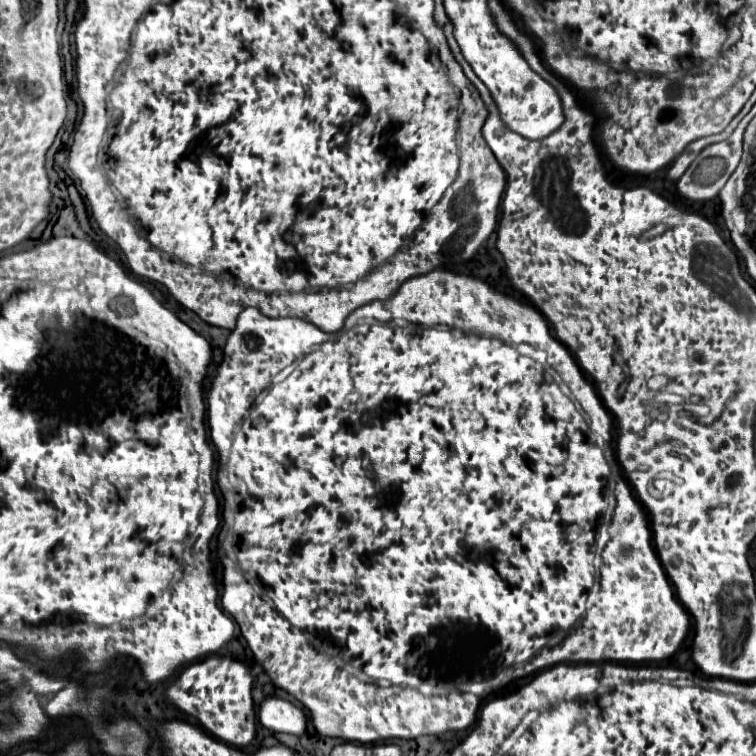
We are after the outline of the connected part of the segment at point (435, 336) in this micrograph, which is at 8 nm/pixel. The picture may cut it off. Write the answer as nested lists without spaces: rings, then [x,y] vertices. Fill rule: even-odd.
[[[440,268],[436,272],[430,272],[428,276],[406,280],[400,286],[400,290],[388,300],[376,300],[354,310],[348,316],[348,328],[352,330],[335,338],[334,335],[315,328],[314,324],[308,324],[306,320],[268,318],[258,308],[246,308],[238,316],[238,324],[228,336],[228,342],[224,346],[224,362],[218,366],[218,372],[210,380],[210,388],[206,392],[210,436],[220,454],[216,483],[219,490],[222,490],[226,502],[222,511],[224,527],[220,528],[216,536],[218,559],[223,565],[224,573],[222,606],[238,622],[242,636],[254,652],[256,662],[260,662],[264,672],[278,688],[292,694],[304,708],[310,710],[312,724],[320,734],[330,738],[342,738],[348,742],[372,744],[396,736],[418,738],[424,734],[444,734],[448,730],[470,728],[476,722],[478,706],[497,690],[487,689],[485,678],[494,676],[506,666],[529,661],[546,646],[550,634],[572,628],[578,622],[578,618],[584,620],[591,608],[600,608],[600,602],[587,602],[588,592],[596,580],[602,586],[610,586],[610,592],[616,594],[616,608],[620,610],[616,610],[616,628],[614,624],[612,628],[608,628],[608,642],[604,642],[602,652],[596,652],[602,656],[588,660],[658,662],[672,656],[678,650],[678,646],[688,634],[690,618],[684,606],[676,602],[672,586],[662,570],[662,564],[656,552],[652,550],[650,526],[646,522],[644,508],[634,496],[632,488],[621,480],[622,469],[616,461],[616,451],[614,453],[613,450],[613,458],[610,459],[611,449],[607,443],[610,440],[608,432],[612,432],[612,416],[600,402],[596,388],[586,380],[574,356],[552,336],[548,322],[537,308],[494,290],[475,275],[454,274],[450,270]],[[298,358],[300,362],[292,370],[292,374],[286,376],[282,382],[274,384],[274,376]],[[560,384],[567,386],[568,395],[563,393]],[[613,493],[616,496],[616,508],[608,524],[610,540],[601,553],[601,567],[596,569],[592,566],[596,550],[596,532],[600,516],[607,509],[609,496]],[[562,516],[568,516],[568,526],[562,526]],[[456,670],[474,670],[474,676],[470,678],[483,678],[483,690],[482,683],[477,682],[472,693],[458,690],[441,693],[441,678],[468,678],[464,674],[460,676]],[[430,674],[434,674],[437,680],[434,684]]]

